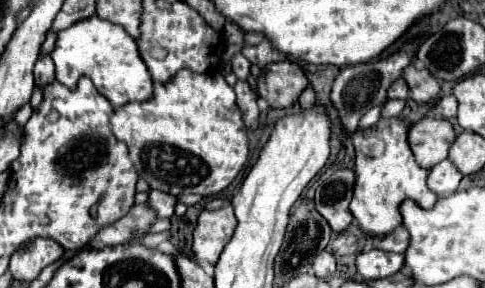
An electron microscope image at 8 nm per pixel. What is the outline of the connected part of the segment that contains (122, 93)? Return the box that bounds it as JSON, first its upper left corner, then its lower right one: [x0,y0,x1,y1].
[51,16,153,108]

